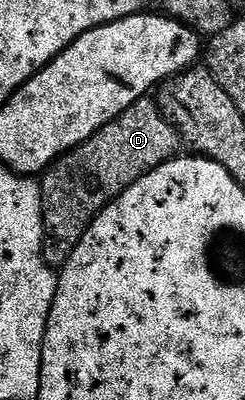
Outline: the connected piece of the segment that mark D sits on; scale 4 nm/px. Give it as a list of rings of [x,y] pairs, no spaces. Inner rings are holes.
[[[148,96],[125,108],[121,116],[105,124],[89,140],[51,163],[41,175],[45,264],[62,268],[100,212],[117,200],[125,188],[137,184],[150,170],[170,162],[180,150],[181,139],[175,125],[163,115],[158,101]]]

